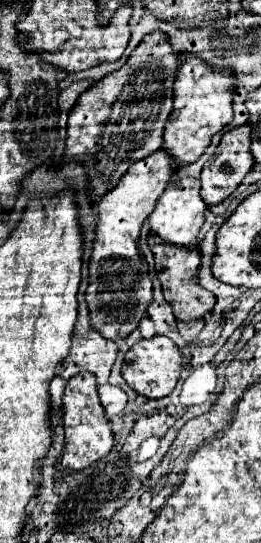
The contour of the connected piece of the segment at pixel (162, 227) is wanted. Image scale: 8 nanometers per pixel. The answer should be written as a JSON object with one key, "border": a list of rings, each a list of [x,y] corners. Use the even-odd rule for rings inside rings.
{"border":[[[183,177],[167,185],[163,195],[157,199],[153,213],[149,215],[149,225],[161,239],[183,247],[191,245],[197,239],[197,233],[205,221],[205,211],[207,211],[207,205],[203,203],[199,189],[201,189],[199,179],[193,179],[193,177]]]}

